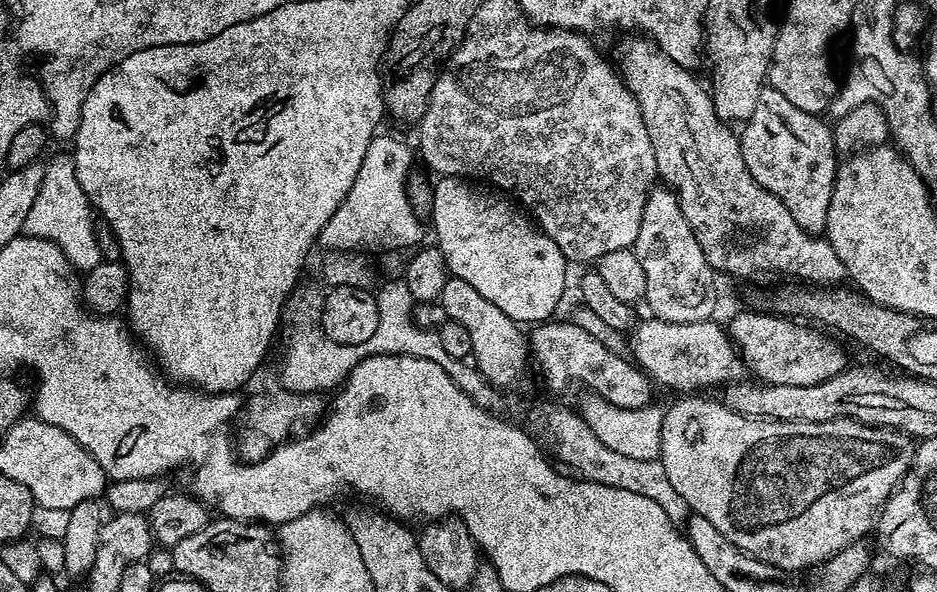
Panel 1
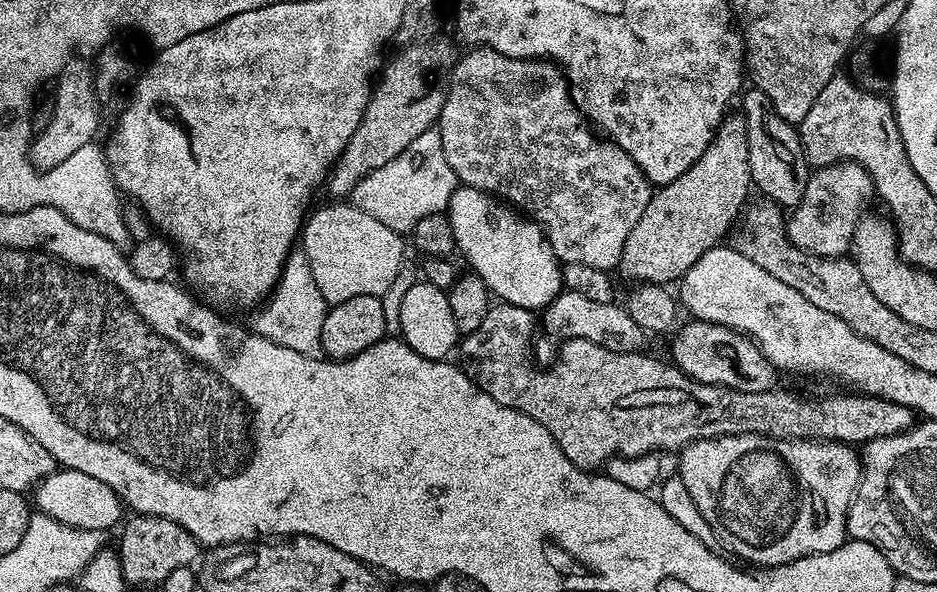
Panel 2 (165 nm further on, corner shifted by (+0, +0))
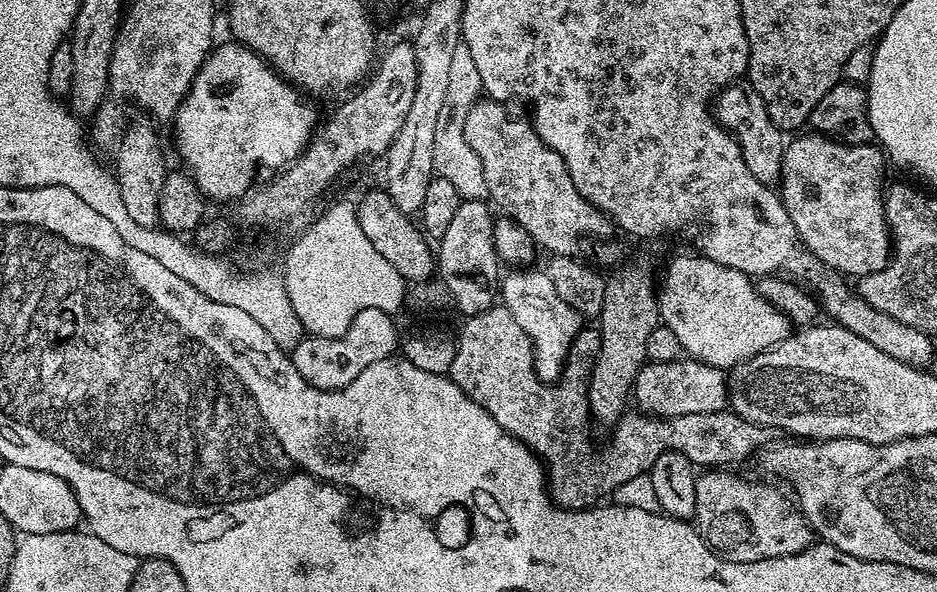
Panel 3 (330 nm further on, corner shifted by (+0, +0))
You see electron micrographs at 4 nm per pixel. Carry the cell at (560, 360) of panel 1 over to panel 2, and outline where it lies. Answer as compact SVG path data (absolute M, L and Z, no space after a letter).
M493 303L486 318L482 318L482 323L478 325L478 330L467 333L459 341L459 367L483 392L490 394L494 402L502 402L502 406L510 406L534 418L534 422L542 422L542 426L554 434L562 454L566 454L574 466L585 470L603 469L609 460L616 457L635 458L659 452L675 453L696 440L714 440L718 436L737 436L749 432L759 436L773 436L779 440L834 440L842 444L863 446L883 436L906 432L914 424L912 409L896 404L893 400L882 400L879 396L848 394L852 396L803 400L792 392L779 390L743 392L723 388L721 384L703 384L677 370L671 362L663 364L640 352L606 350L606 346L598 346L598 342L586 342L586 338L565 339L559 345L554 363L541 370L530 357L530 349L534 344L532 331L538 328L532 316L533 313L522 306Z

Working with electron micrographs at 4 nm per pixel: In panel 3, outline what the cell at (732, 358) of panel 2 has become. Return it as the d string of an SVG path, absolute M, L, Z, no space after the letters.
M691 358L645 362L636 375L634 400L640 403L641 413L651 414L656 418L722 412L729 407L728 378L725 369Z

